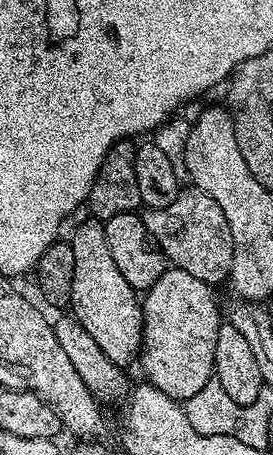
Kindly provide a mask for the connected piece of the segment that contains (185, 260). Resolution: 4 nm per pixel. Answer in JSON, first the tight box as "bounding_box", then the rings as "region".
{"bounding_box":[143,185,233,285],"region":[[[189,185],[178,193],[171,205],[150,207],[143,218],[151,237],[172,266],[210,285],[228,280],[233,264],[231,225],[227,225],[227,217],[223,217],[223,209],[219,209],[215,197],[207,197],[198,187]]]}

